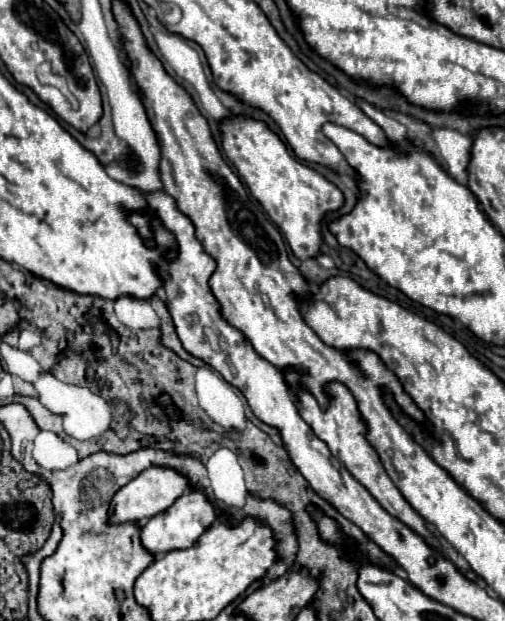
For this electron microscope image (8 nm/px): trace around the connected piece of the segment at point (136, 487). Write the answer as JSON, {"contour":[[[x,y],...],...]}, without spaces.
{"contour":[[[151,466],[151,468],[143,470],[137,478],[133,478],[127,486],[123,486],[113,496],[109,520],[113,524],[119,524],[119,522],[143,522],[143,520],[167,510],[183,494],[183,486],[187,486],[187,484],[189,484],[189,478],[183,476],[179,470],[163,468],[163,466]]]}

